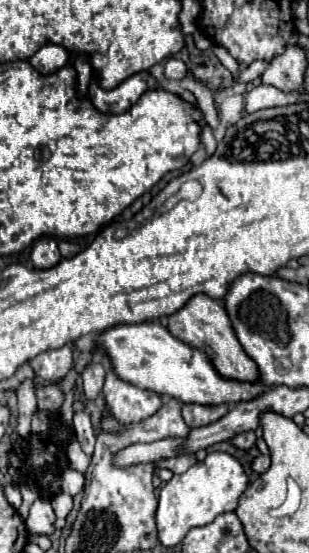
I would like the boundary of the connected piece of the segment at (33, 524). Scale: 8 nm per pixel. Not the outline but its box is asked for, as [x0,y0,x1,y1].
[25,499,57,535]

